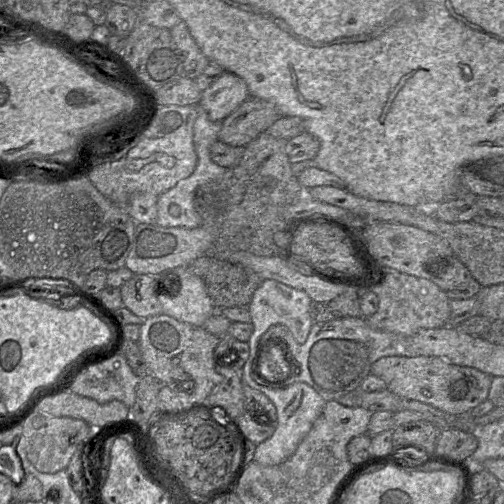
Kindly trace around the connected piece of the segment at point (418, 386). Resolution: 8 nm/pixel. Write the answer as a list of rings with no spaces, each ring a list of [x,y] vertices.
[[[429,356],[382,357],[372,365],[371,374],[381,378],[386,388],[401,398],[425,403],[451,416],[467,415],[486,401],[493,378],[476,368]]]

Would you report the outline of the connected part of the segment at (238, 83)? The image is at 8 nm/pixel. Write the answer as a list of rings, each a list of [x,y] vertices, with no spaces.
[[[225,71],[211,86],[202,91],[198,106],[208,114],[212,122],[222,122],[236,108],[250,97],[245,81],[239,76]]]

